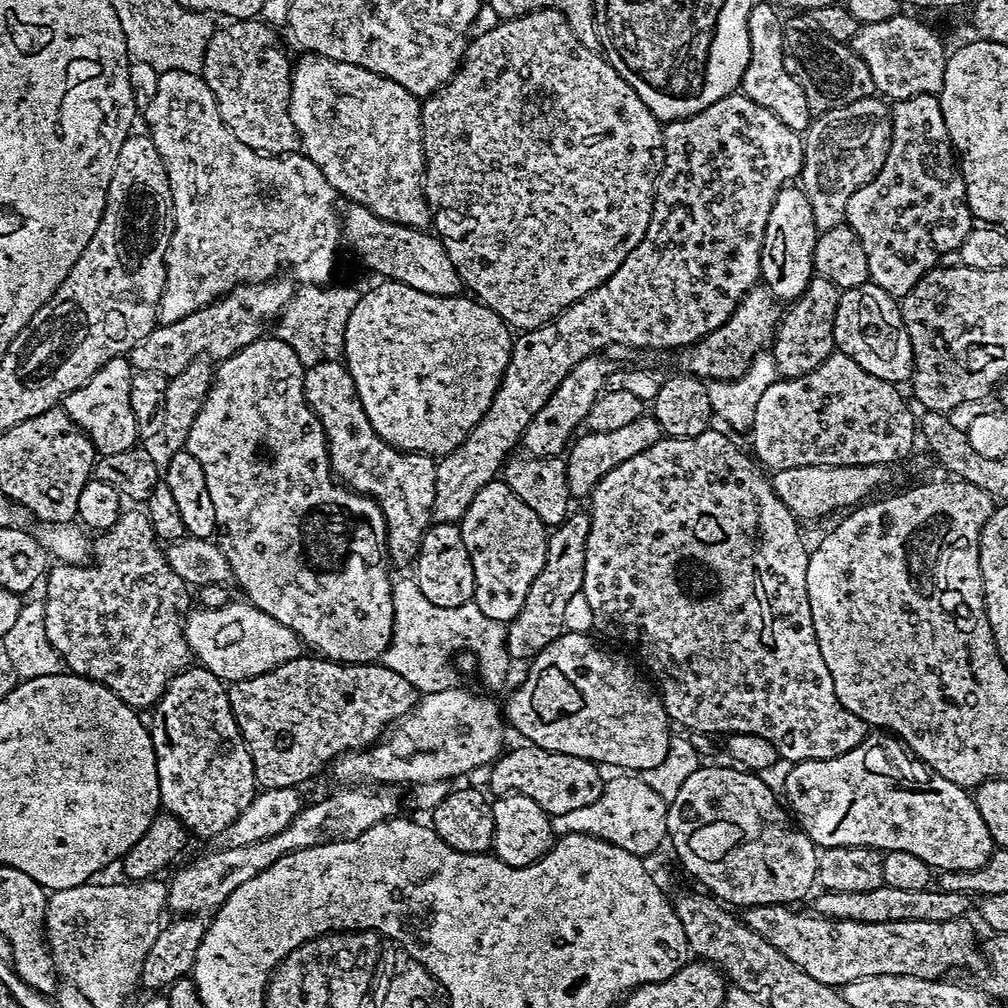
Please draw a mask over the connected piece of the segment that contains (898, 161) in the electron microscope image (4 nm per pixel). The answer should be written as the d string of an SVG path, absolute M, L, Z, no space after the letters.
M939 95L910 97L891 105L892 141L884 165L876 177L866 182L850 198L845 221L858 234L862 250L866 250L868 279L893 298L902 298L931 269L941 263L947 252L955 253L966 234L974 226L974 217L968 209L964 180L960 177L958 157L948 137L942 118Z

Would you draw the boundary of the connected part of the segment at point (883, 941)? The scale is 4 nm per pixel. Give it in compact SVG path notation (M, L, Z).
M786 904L754 905L742 912L750 930L776 946L818 982L843 986L854 978L913 976L939 980L955 968L982 964L982 948L968 918L950 921L860 922L831 920L817 914L795 912Z

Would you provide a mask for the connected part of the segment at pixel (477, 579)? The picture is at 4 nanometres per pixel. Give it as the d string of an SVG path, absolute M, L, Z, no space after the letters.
M500 478L478 490L470 510L458 523L466 554L470 554L474 566L474 603L486 618L512 621L522 610L522 602L526 602L526 594L530 594L530 586L534 586L534 578L538 578L538 570L546 562L549 529Z

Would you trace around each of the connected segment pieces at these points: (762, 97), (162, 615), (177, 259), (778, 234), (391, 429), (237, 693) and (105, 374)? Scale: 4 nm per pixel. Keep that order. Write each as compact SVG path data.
M753 3L748 15L748 29L750 30L750 62L744 71L742 81L743 95L750 97L758 106L766 106L790 130L798 133L808 131L814 113L806 102L806 94L802 94L802 86L786 70L786 62L782 58L782 34L784 33L784 20L778 11L777 5Z
M132 506L129 510L121 511L118 522L114 522L114 526L110 526L110 530L99 533L91 541L90 544L90 561L78 564L61 564L53 563L47 569L46 579L43 581L44 597L42 603L44 605L44 617L46 618L46 638L50 638L50 646L54 646L54 650L59 654L63 667L67 669L73 676L85 676L88 680L98 682L102 686L106 686L106 690L110 690L118 698L122 698L122 702L126 702L131 708L137 710L151 709L160 700L160 695L166 690L166 686L172 681L178 673L189 667L190 661L193 659L191 650L184 637L184 621L186 619L186 608L180 604L160 604L160 596L164 596L167 592L176 592L182 588L182 582L170 570L166 559L166 552L158 543L156 531L152 529L152 523L148 517L147 511Z
M156 88L152 92L152 101L148 104L148 109L143 109L142 120L148 123L147 131L150 133L154 146L158 154L162 154L162 162L166 166L168 175L168 185L172 195L172 207L170 209L170 223L172 233L168 235L168 249L164 255L166 262L166 286L162 290L162 298L158 302L156 319L160 324L173 324L178 322L178 318L186 318L186 314L194 314L198 309L212 304L214 301L225 296L228 292L240 287L242 284L263 284L279 277L289 268L291 279L300 284L322 284L327 285L332 276L332 271L336 268L336 247L342 244L342 216L336 212L336 200L338 193L330 182L326 182L326 174L310 162L310 158L303 154L285 154L274 156L262 152L256 152L246 142L238 142L234 134L226 126L222 114L218 110L216 100L211 94L204 96L195 96L194 93L188 92L185 96L171 96L168 92Z
M785 186L770 206L770 218L766 218L760 251L760 280L777 301L797 300L802 290L806 290L806 286L812 281L817 235L814 214L810 210L810 198L806 198L803 187Z
M384 280L377 288L365 291L361 295L358 306L350 310L350 322L346 322L346 338L344 339L343 363L348 365L350 374L354 378L354 386L358 390L358 398L362 402L362 410L366 410L366 418L370 418L370 426L390 446L399 448L401 452L421 452L424 456L439 458L450 454L478 426L482 414L490 406L494 394L500 389L500 379L504 376L506 362L512 353L513 333L510 331L504 319L494 310L490 310L485 304L468 294L458 296L435 296L434 294L422 294L422 290L414 290L414 286L400 284L397 280Z
M305 654L266 674L237 680L228 688L228 697L238 730L250 750L256 783L261 789L294 788L312 780L337 758L376 743L386 729L401 720L418 703L418 693L402 674L394 674L382 662L342 664Z
M115 356L106 362L84 384L79 384L63 397L64 412L88 435L88 440L100 456L122 454L122 450L137 447L138 437L134 426L134 410L130 410L131 359Z

